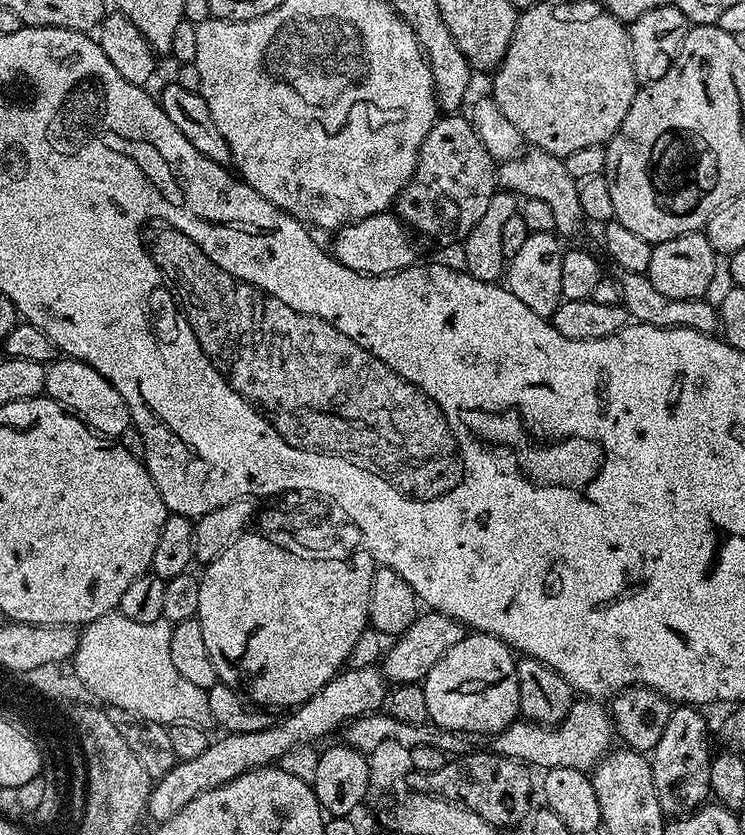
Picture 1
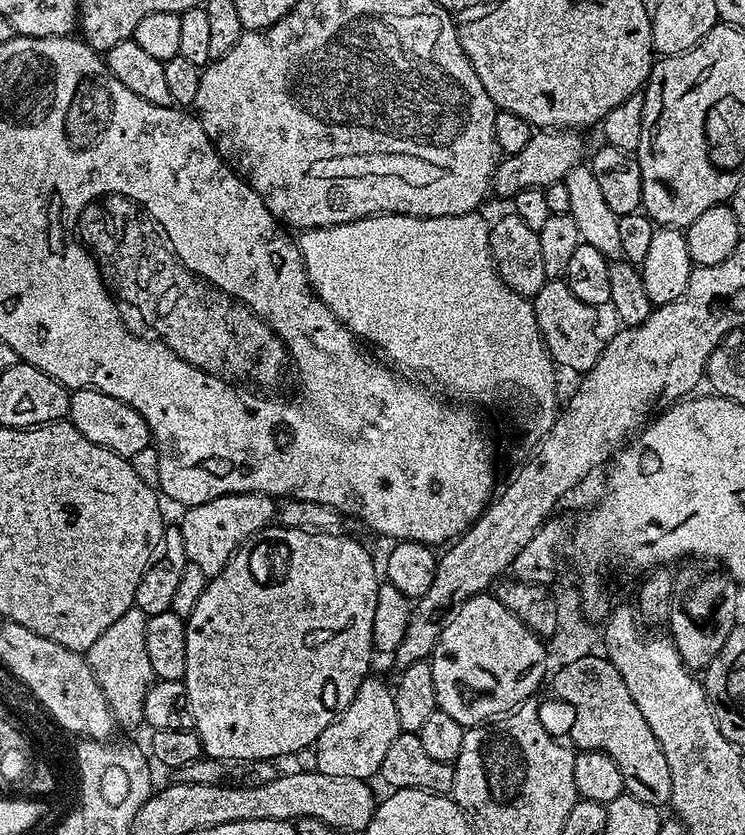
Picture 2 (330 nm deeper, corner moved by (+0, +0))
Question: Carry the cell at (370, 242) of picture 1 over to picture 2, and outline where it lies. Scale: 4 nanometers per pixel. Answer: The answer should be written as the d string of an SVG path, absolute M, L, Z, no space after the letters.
M536 130L533 131L530 142L526 142L518 154L504 156L492 173L491 191L500 196L515 198L519 192L527 188L549 188L552 184L563 181L567 172L581 161L584 156L584 140L576 130Z

